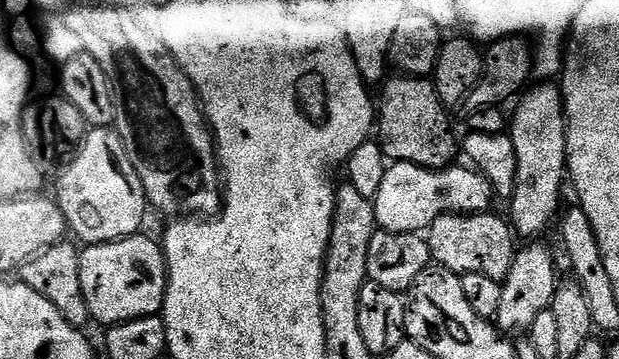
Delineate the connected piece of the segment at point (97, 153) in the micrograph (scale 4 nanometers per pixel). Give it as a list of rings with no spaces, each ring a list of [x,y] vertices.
[[[96,130],[84,141],[71,161],[72,169],[64,176],[60,184],[58,203],[64,209],[71,233],[77,241],[85,240],[85,245],[112,244],[116,240],[125,240],[131,236],[141,235],[144,219],[150,213],[148,195],[144,189],[142,178],[136,169],[136,160],[130,151],[130,144],[119,136],[116,130]]]

